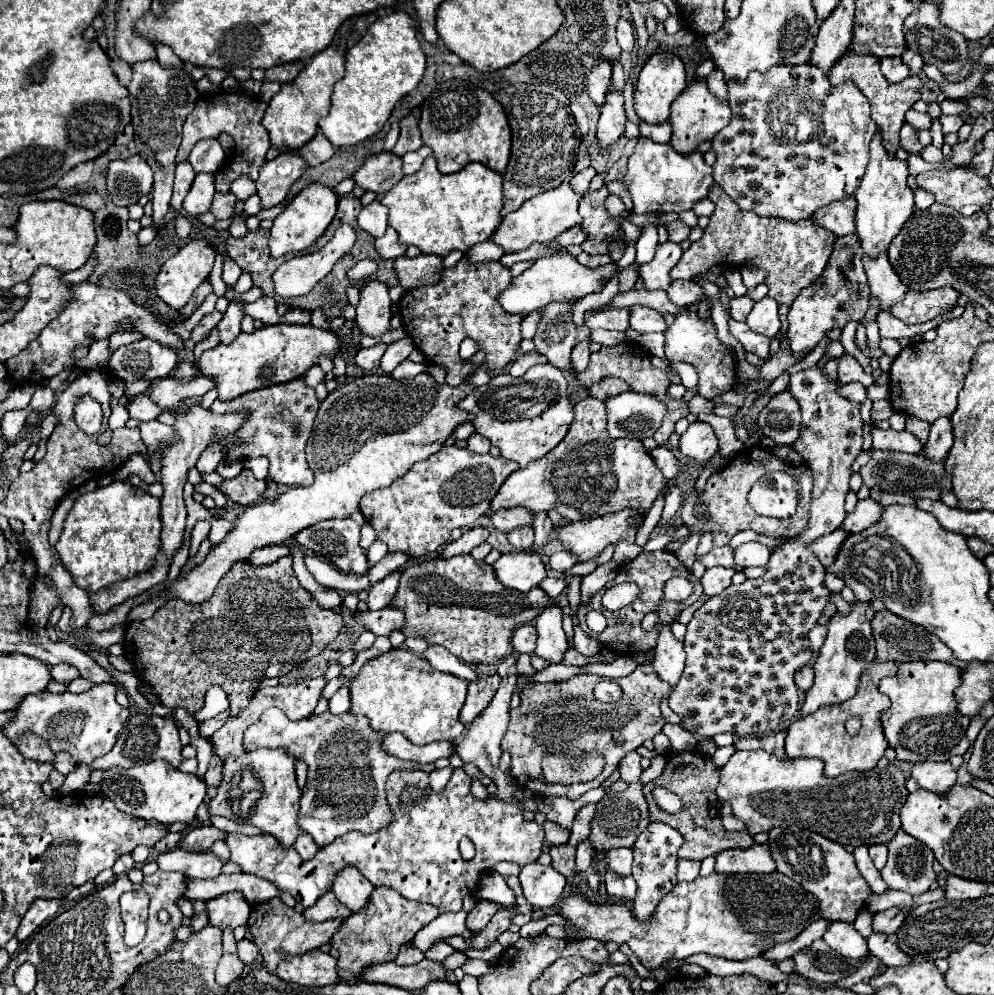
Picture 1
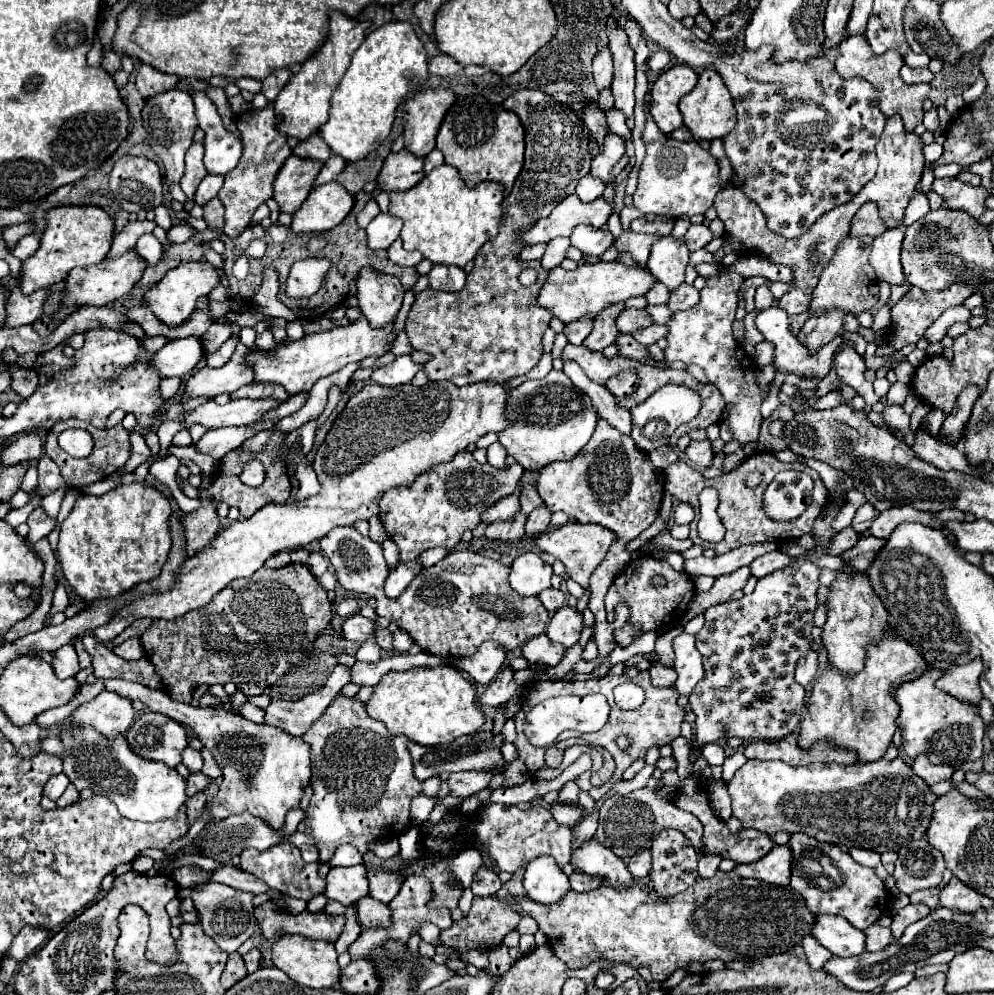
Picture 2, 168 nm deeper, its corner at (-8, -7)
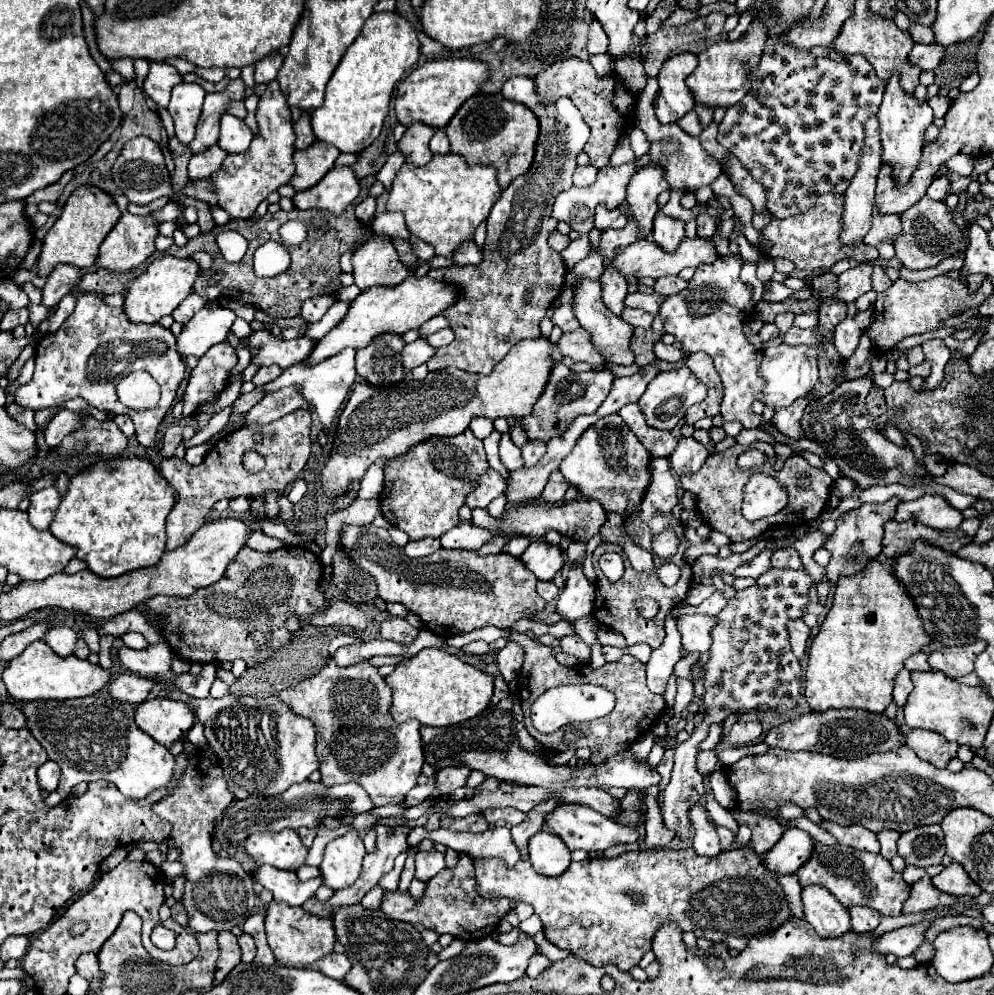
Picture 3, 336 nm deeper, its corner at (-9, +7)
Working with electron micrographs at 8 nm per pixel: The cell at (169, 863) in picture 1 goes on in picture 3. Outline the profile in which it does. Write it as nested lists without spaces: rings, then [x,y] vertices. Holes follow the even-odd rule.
[[[269,864],[255,868],[251,872],[251,876],[255,882],[259,882],[263,888],[267,888],[273,894],[273,900],[285,902],[289,906],[301,906],[323,884],[321,876],[313,878],[309,882],[299,882],[295,872],[273,868]]]

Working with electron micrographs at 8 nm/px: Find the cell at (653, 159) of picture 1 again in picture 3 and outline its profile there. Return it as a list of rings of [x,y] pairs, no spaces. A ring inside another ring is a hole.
[[[647,78],[647,86],[641,92],[641,98],[637,102],[637,112],[635,112],[635,126],[645,130],[647,140],[651,144],[647,152],[647,162],[663,168],[663,178],[669,184],[669,190],[679,190],[681,194],[685,194],[685,192],[697,192],[701,186],[711,186],[713,180],[717,180],[717,176],[721,174],[719,162],[703,150],[697,136],[689,136],[677,124],[659,124],[653,110],[657,88],[659,88],[657,78]]]

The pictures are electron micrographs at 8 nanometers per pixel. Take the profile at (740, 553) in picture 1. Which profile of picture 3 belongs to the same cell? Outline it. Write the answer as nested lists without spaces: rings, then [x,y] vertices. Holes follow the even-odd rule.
[[[781,548],[773,552],[771,564],[773,568],[801,568],[801,558],[795,548]]]

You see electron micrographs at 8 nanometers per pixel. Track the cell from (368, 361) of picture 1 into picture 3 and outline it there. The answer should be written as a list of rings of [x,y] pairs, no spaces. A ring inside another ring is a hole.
[[[415,340],[411,344],[405,344],[405,348],[401,350],[401,360],[403,360],[403,368],[405,370],[413,370],[419,364],[425,364],[429,360],[429,356],[435,354],[435,348],[431,348],[427,344],[427,340]]]

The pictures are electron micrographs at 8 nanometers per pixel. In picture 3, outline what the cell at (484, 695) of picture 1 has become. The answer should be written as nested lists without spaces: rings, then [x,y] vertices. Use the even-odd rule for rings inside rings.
[[[507,642],[505,648],[499,650],[497,654],[497,666],[505,682],[511,682],[519,676],[523,664],[523,648],[515,642]]]

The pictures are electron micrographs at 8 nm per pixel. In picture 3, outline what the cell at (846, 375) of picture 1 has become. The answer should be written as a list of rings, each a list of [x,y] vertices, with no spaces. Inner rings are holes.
[[[859,312],[855,318],[845,318],[843,322],[837,324],[835,332],[833,332],[833,344],[835,350],[847,360],[851,358],[851,354],[855,352],[857,344],[859,344],[859,336],[863,332],[863,328],[867,328],[871,324],[873,312]]]

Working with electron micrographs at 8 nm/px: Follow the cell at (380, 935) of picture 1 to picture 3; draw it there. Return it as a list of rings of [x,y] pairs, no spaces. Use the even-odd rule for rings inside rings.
[[[419,852],[415,856],[415,878],[423,884],[427,884],[433,876],[437,876],[439,870],[445,868],[445,854],[443,852]]]

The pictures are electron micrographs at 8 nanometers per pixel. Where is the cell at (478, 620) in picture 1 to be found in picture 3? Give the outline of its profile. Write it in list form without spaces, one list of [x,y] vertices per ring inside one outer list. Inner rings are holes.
[[[347,524],[339,534],[339,550],[343,550],[353,564],[365,568],[377,580],[377,592],[385,602],[401,602],[409,612],[417,614],[433,634],[451,638],[455,634],[479,630],[483,626],[497,626],[507,630],[513,622],[535,614],[539,618],[545,610],[545,600],[537,596],[537,578],[519,558],[499,552],[479,556],[475,550],[437,550],[425,558],[407,558],[387,530],[373,524]]]

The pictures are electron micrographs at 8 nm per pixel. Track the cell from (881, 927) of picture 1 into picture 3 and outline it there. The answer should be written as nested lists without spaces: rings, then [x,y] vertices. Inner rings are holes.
[[[925,876],[921,878],[917,884],[913,884],[909,898],[903,904],[901,914],[917,914],[917,912],[925,912],[931,908],[939,908],[945,904],[951,904],[955,900],[955,896],[949,896],[945,892],[939,892],[937,888],[933,888],[931,878]]]

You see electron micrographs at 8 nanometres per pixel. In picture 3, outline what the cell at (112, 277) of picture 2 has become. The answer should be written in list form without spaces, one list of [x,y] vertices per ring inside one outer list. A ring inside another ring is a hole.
[[[123,214],[101,244],[95,266],[111,274],[131,272],[155,252],[157,224],[149,216]]]

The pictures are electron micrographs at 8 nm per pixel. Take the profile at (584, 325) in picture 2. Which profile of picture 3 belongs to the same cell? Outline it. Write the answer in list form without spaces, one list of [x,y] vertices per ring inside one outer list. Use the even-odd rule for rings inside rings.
[[[567,288],[567,290],[563,290],[563,294],[561,294],[561,308],[557,308],[555,310],[555,314],[553,314],[553,324],[557,324],[563,332],[569,332],[569,330],[575,330],[577,328],[577,318],[573,316],[573,312],[571,312],[571,288]]]

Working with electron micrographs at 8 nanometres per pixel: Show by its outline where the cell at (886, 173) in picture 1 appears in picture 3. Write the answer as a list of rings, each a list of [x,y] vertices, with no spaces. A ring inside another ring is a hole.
[[[893,74],[887,82],[883,104],[879,106],[877,118],[879,118],[879,136],[881,136],[881,160],[883,164],[891,166],[891,178],[895,180],[895,184],[903,186],[905,182],[909,182],[911,174],[919,164],[925,146],[923,134],[933,124],[933,110],[929,108],[927,102],[919,102],[917,98],[905,94],[903,88],[899,86],[899,76]]]

